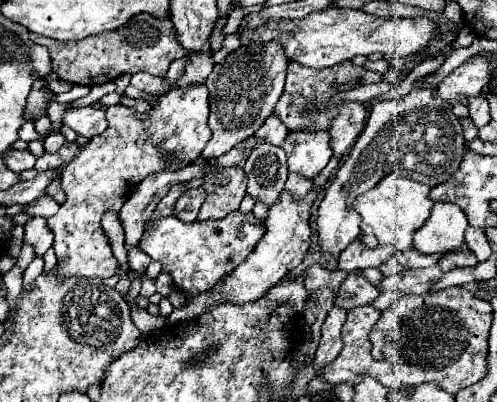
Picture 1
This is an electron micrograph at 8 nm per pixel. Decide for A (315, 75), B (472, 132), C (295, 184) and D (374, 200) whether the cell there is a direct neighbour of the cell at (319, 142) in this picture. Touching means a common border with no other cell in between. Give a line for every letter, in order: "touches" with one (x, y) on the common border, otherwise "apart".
A: touches (310, 130)
B: apart
C: touches (300, 174)
D: apart

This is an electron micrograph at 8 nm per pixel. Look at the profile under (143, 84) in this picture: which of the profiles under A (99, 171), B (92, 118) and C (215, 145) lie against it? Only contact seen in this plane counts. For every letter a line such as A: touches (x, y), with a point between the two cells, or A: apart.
A: touches (167, 92)
B: apart
C: apart

